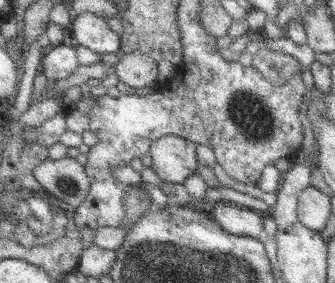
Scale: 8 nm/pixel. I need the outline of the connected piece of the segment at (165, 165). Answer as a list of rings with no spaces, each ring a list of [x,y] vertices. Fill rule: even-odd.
[[[179,135],[164,136],[151,147],[153,157],[153,169],[157,175],[165,182],[184,184],[191,175],[198,173],[198,145],[189,139]]]

